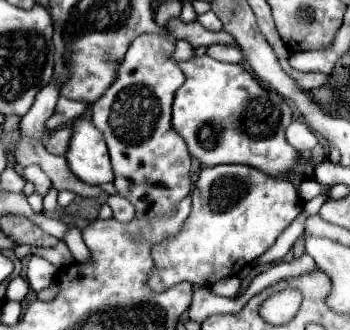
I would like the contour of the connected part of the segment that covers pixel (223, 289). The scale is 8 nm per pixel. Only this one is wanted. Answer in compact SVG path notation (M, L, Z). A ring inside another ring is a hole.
M228 278L228 280L222 280L220 284L216 284L216 288L212 288L214 294L220 294L220 296L228 296L228 298L234 298L238 294L238 288L240 288L240 280L238 278Z

